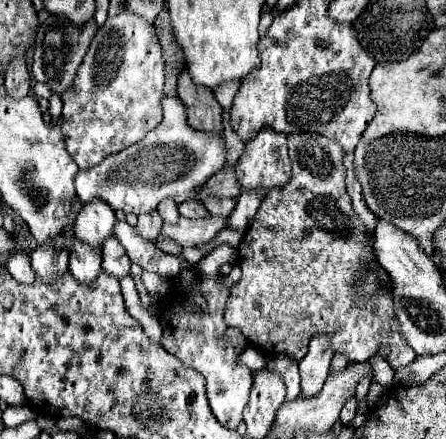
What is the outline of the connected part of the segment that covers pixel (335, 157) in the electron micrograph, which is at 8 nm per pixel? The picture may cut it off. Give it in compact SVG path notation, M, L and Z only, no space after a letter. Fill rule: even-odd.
M288 135L288 155L292 159L292 179L286 187L282 187L282 191L270 191L270 195L262 201L256 217L254 217L254 223L250 225L250 229L246 231L242 243L238 245L238 251L240 251L240 269L242 269L242 275L240 275L240 281L232 285L230 289L230 297L226 301L226 311L224 311L224 321L226 325L230 327L240 327L244 337L254 345L258 347L260 351L266 351L266 353L282 353L282 355L288 355L292 359L302 359L302 355L306 355L308 351L308 343L310 339L316 335L316 333L324 333L332 339L332 349L334 353L342 353L346 355L350 361L368 361L380 347L386 347L388 345L388 363L392 369L400 369L400 367L406 367L410 365L414 359L416 359L416 353L412 351L412 347L402 339L402 335L398 333L398 321L394 319L394 303L392 303L392 291L388 291L386 287L382 287L382 291L370 295L370 297L360 297L358 295L358 289L356 289L356 279L360 277L360 271L362 271L362 259L366 257L374 257L374 249L372 249L372 243L370 239L366 239L366 233L362 231L362 221L358 219L358 215L354 215L352 207L350 207L350 197L346 195L346 187L344 187L344 155L342 155L342 149L338 147L338 143L334 143L332 139L326 139L326 137L320 137L320 135ZM358 299L364 299L362 305L358 305Z

